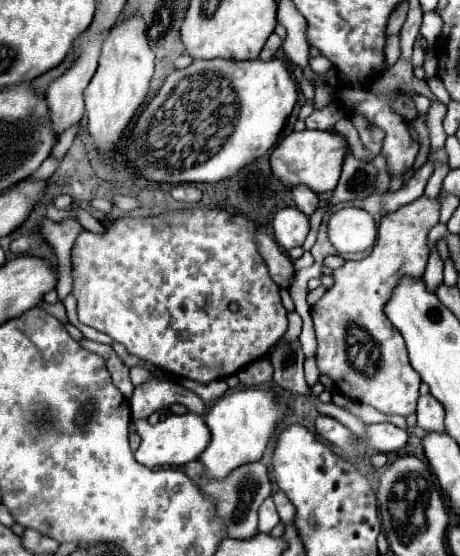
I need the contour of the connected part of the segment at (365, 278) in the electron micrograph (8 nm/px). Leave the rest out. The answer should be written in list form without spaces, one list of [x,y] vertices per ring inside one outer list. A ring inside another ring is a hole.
[[[420,197],[382,217],[372,253],[360,261],[346,261],[338,267],[332,273],[334,285],[310,309],[318,339],[318,371],[336,381],[336,387],[346,397],[372,405],[386,415],[406,417],[416,411],[420,375],[408,361],[400,331],[384,315],[384,305],[390,301],[394,285],[398,285],[400,279],[422,277],[430,255],[426,235],[428,229],[438,223],[438,211],[438,199],[430,201]],[[412,385],[416,385],[416,397]]]

